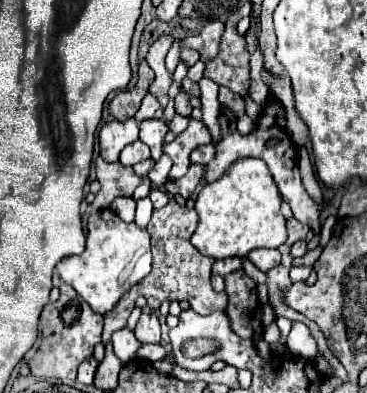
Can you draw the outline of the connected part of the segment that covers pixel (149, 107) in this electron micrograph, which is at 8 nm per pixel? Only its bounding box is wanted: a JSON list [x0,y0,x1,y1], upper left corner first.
[134,93,162,123]

